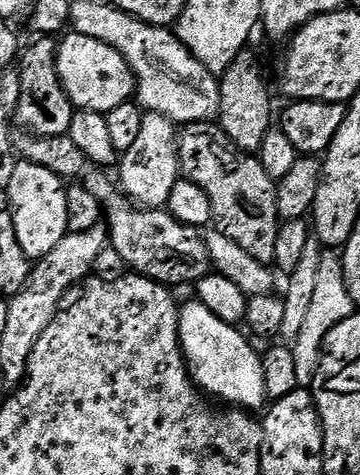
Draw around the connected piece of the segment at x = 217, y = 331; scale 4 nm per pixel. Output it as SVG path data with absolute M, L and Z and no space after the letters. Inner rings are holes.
M198 299L186 301L180 307L179 342L183 345L183 358L192 379L208 397L224 400L219 401L224 405L239 410L256 410L268 403L268 374L260 353L255 353L254 346L239 331L236 325L221 322L221 318Z

